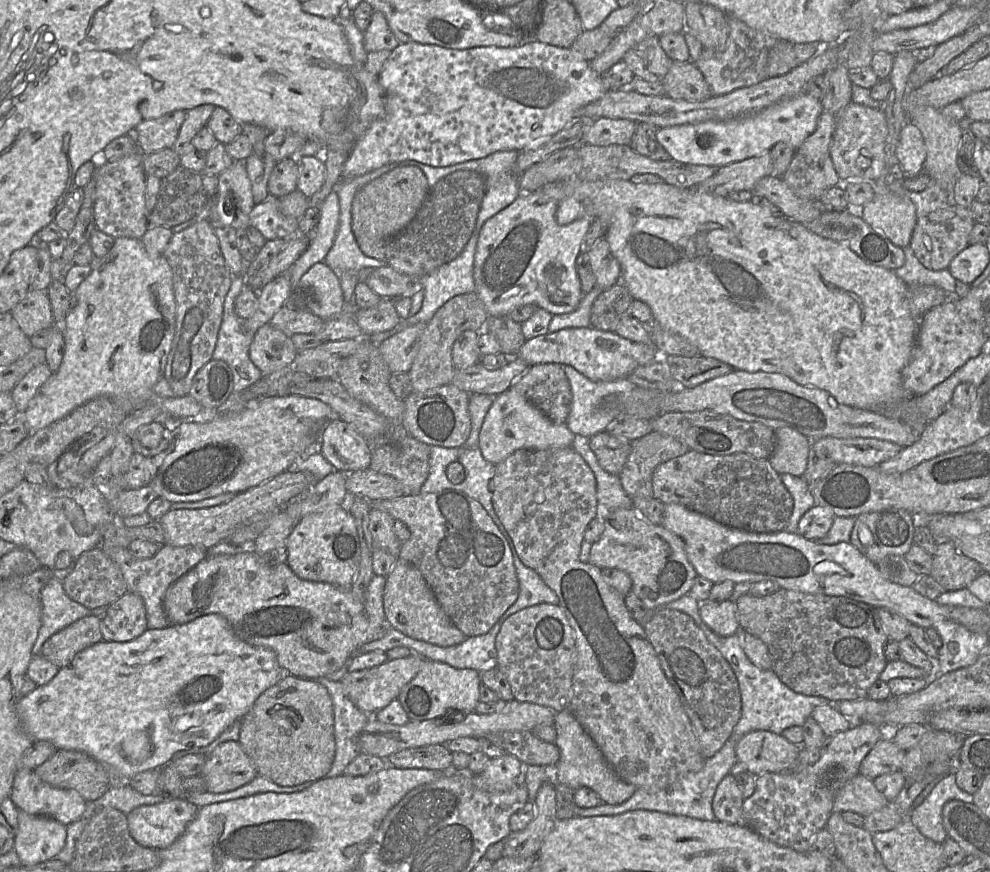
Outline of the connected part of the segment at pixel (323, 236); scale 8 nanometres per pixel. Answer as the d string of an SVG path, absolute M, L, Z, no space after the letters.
M337 185L318 206L321 207L320 220L313 230L310 244L300 258L286 271L290 273L291 293L300 278L314 264L322 262L333 246L340 217Z

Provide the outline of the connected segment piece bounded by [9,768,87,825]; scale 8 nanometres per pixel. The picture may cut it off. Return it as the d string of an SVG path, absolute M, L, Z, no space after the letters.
M28 768L17 769L9 797L20 811L49 817L64 825L77 821L87 805L77 791L51 786Z

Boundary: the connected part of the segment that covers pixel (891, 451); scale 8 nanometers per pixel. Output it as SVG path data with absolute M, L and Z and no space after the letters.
M824 437L811 441L811 449L837 465L877 467L899 454L903 447L876 438Z

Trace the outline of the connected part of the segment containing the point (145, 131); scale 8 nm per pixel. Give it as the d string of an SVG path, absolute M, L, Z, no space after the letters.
M176 110L156 119L139 123L133 135L143 154L151 154L166 148L172 148L187 111Z

